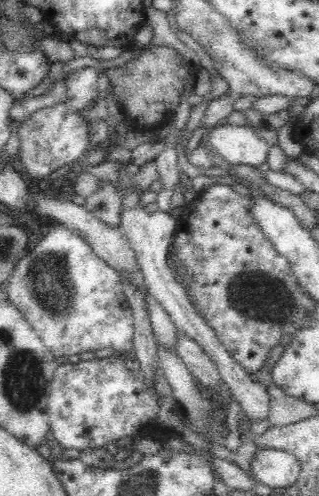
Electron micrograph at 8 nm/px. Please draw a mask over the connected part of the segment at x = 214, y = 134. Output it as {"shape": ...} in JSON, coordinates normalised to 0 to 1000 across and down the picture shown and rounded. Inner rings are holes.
{"shape":[[[712,244],[677,252],[646,276],[658,294],[677,298],[683,315],[696,315],[708,327],[831,339],[846,298],[837,272],[796,266],[777,254]]]}

